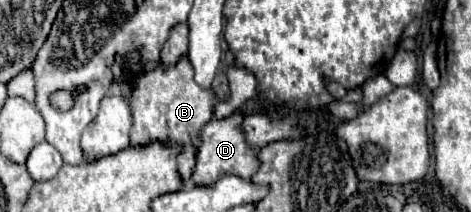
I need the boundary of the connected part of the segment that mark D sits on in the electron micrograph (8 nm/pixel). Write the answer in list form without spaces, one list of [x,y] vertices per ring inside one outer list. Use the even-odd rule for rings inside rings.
[[[234,111],[226,119],[212,119],[208,125],[204,125],[204,129],[200,131],[202,145],[196,153],[196,169],[192,173],[192,179],[196,181],[196,185],[212,185],[212,181],[216,181],[216,177],[220,177],[220,173],[236,173],[238,177],[250,179],[258,171],[258,167],[260,167],[258,149],[254,149],[246,141],[242,123],[244,123],[244,113]]]

